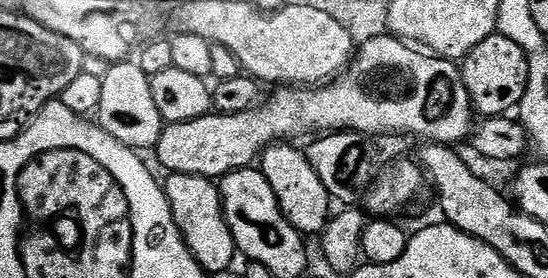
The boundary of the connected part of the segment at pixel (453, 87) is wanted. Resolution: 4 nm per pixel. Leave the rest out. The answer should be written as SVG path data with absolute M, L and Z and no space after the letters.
M385 33L377 36L372 40L363 42L361 46L355 50L353 58L349 66L337 78L321 86L311 86L307 89L305 86L286 85L278 91L270 100L259 102L257 107L248 109L244 113L232 113L231 115L220 115L211 113L193 119L192 121L184 121L183 123L172 123L162 128L162 135L158 138L156 154L158 154L158 163L163 167L163 172L171 175L199 175L205 179L221 180L222 176L230 171L239 171L241 167L249 167L261 156L267 147L274 146L279 141L293 140L293 135L306 135L309 131L318 131L314 133L333 133L336 131L352 131L359 135L367 137L375 137L374 135L419 135L422 141L431 143L445 143L447 145L458 145L462 138L469 136L472 131L472 122L470 118L475 118L476 112L470 103L470 94L464 85L464 77L462 76L459 64L457 62L441 58L433 53L427 53L425 50L419 49L417 46L411 45L407 40L400 39L396 35Z

